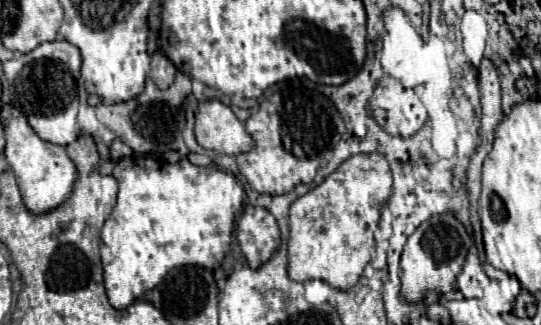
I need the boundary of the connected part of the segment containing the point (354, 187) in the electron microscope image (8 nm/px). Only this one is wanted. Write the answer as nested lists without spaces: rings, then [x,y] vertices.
[[[359,153],[355,157],[349,157],[345,163],[339,165],[337,171],[333,171],[319,187],[311,189],[307,195],[299,197],[291,205],[289,213],[289,267],[287,273],[293,281],[309,281],[309,279],[321,279],[329,283],[335,289],[351,289],[355,285],[365,269],[365,265],[371,261],[371,253],[375,249],[375,229],[379,223],[379,211],[381,205],[391,195],[391,169],[383,155],[379,153]]]

